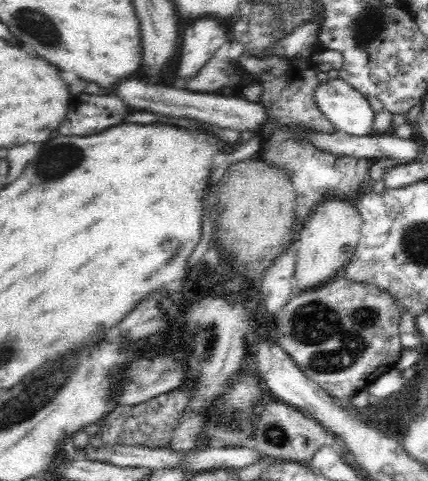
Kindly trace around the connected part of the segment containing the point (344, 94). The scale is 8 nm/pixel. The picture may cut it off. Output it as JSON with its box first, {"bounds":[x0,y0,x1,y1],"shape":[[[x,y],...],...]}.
{"bounds":[314,78,374,137],"shape":[[[336,78],[320,82],[314,100],[336,131],[357,137],[371,136],[374,112],[359,92],[347,82]]]}

